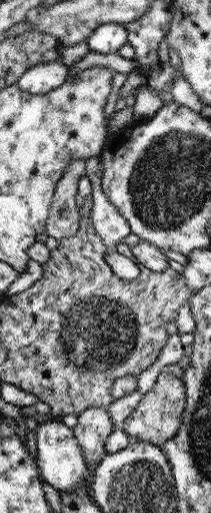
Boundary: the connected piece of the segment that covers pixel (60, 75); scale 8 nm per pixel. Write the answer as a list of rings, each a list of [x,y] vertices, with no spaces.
[[[60,57],[46,63],[36,64],[19,79],[18,87],[30,93],[44,94],[56,89],[66,81],[69,66],[60,61]]]

